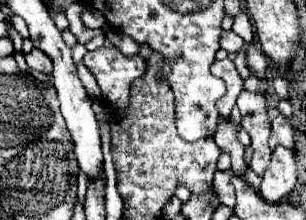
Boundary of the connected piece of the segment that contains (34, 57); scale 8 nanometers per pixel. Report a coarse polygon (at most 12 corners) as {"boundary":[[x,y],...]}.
{"boundary":[[37,48],[25,56],[29,68],[51,74],[53,64]]}

